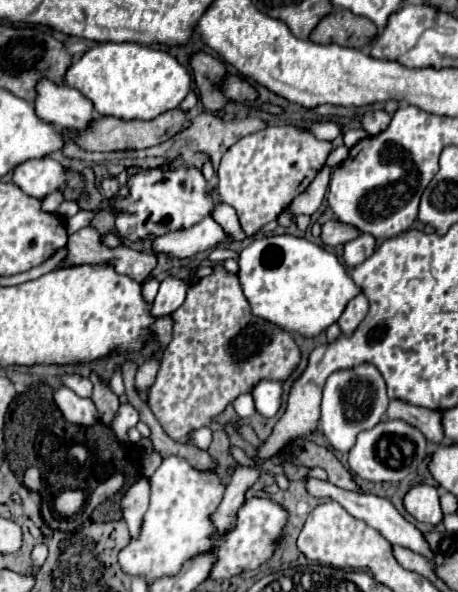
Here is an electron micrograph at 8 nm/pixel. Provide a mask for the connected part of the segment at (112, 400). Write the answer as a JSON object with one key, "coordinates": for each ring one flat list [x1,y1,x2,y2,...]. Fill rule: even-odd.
{"coordinates":[[98,378,92,380,94,382,94,394,92,394,92,402,96,404,96,408,100,410,100,418,104,424,110,424,118,406,120,406,120,400,118,396,106,386,102,384]]}

